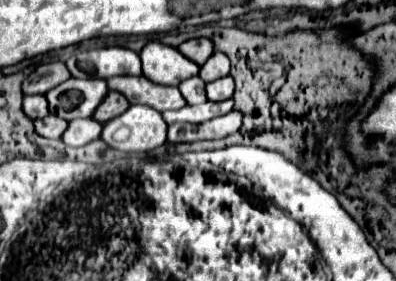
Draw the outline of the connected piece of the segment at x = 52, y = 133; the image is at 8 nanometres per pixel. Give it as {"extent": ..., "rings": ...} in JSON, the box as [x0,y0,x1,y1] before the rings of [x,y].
{"extent":[34,115,68,139],"rings":[[[48,115],[44,119],[36,119],[34,121],[34,129],[40,137],[46,137],[46,139],[60,139],[62,133],[66,131],[68,123],[56,115]]]}

